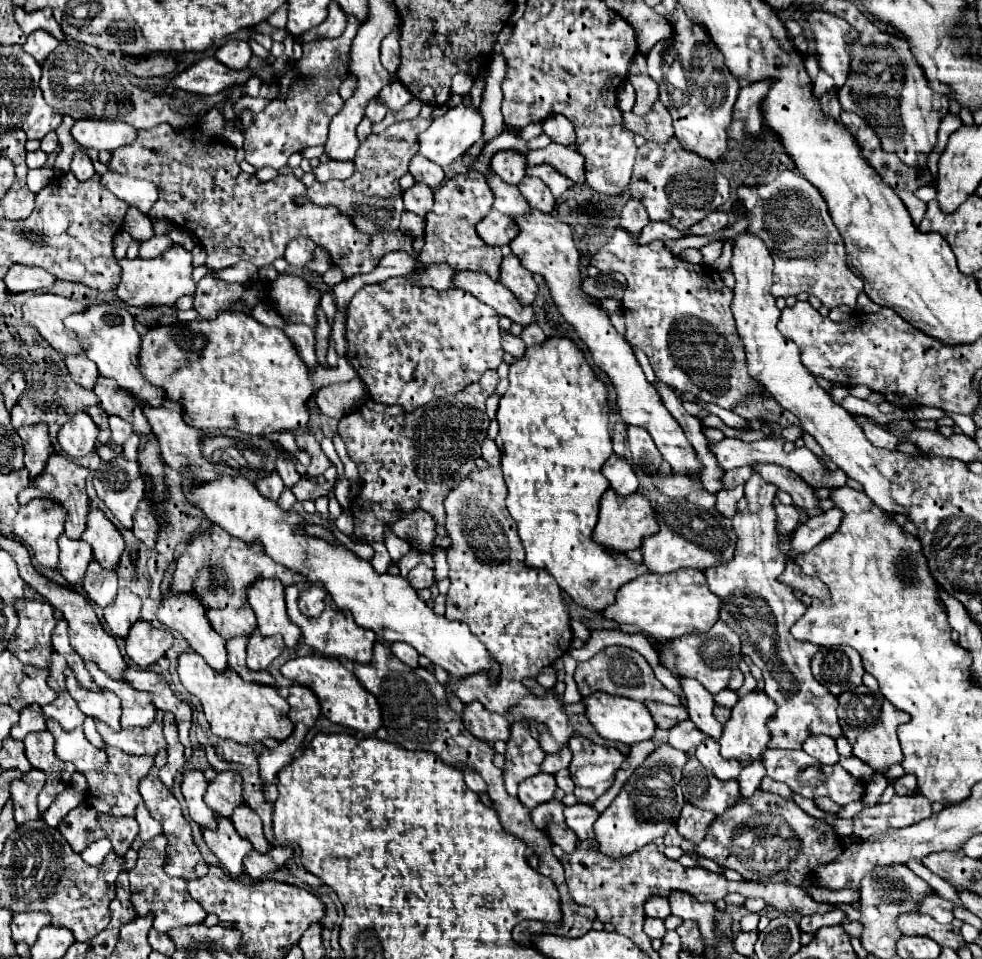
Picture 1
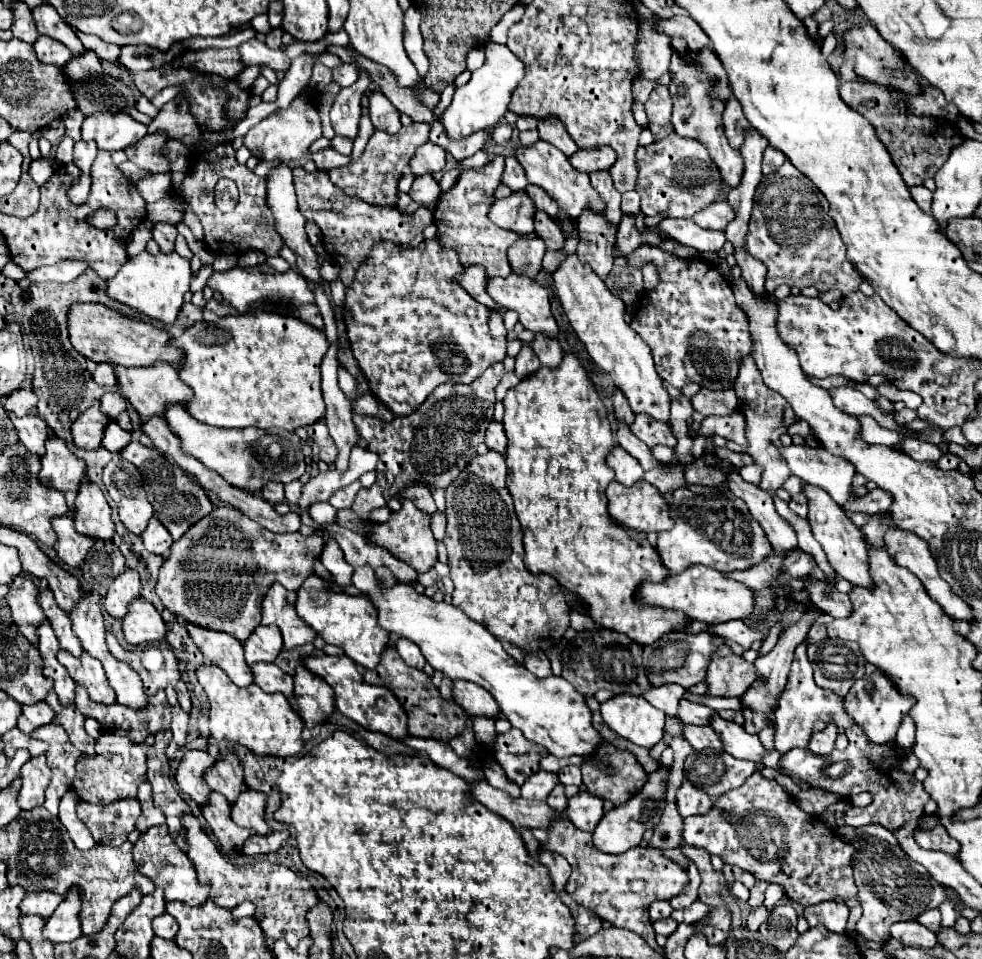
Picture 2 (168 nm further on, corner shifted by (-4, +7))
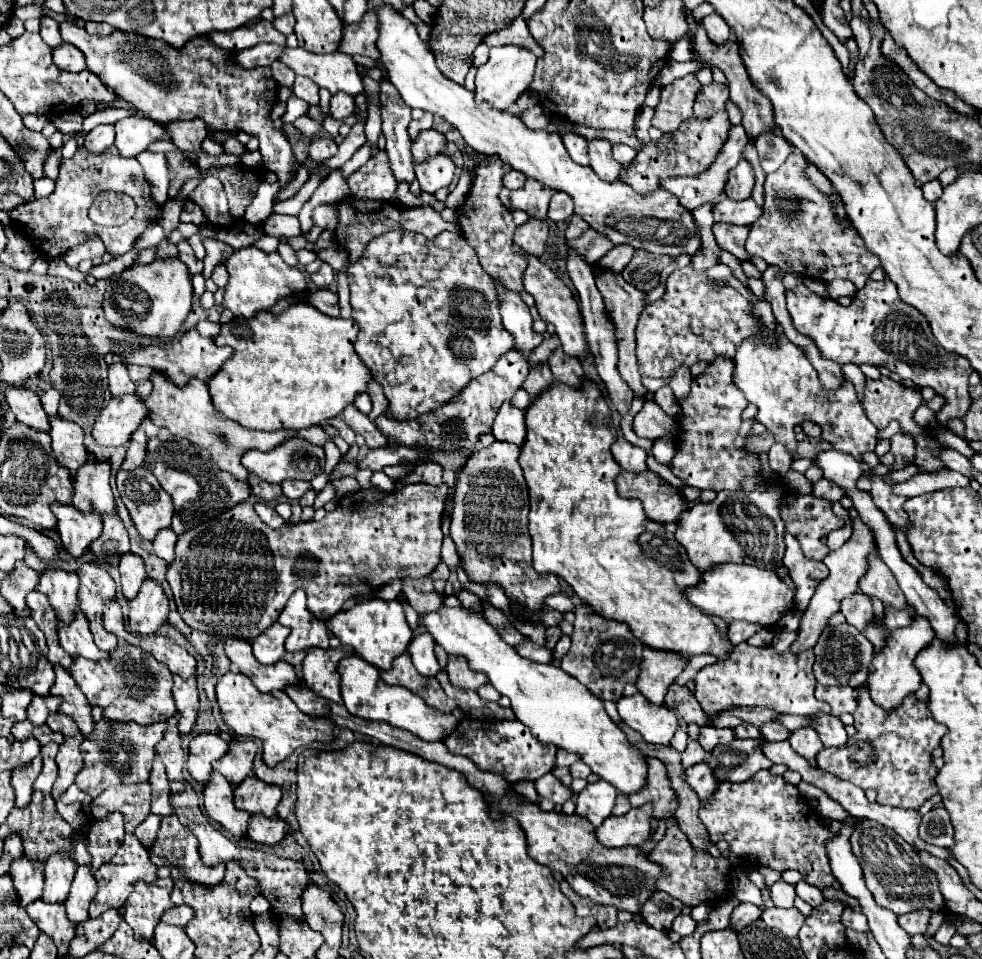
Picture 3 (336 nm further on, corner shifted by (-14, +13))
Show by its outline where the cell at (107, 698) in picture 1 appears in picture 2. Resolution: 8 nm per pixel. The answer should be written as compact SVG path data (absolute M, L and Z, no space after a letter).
M59 650L57 660L69 670L71 678L79 686L85 686L85 690L87 690L89 698L93 698L93 702L99 702L99 704L115 702L113 688L109 686L109 682L105 678L105 670L103 670L101 662L91 658L87 652L83 652L81 658L75 658L73 654L69 654L65 650Z

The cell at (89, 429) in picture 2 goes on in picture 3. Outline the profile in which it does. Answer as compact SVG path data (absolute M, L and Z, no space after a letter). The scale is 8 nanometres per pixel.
M137 394L111 398L111 402L107 404L107 408L101 412L101 416L97 418L93 426L93 438L105 446L127 446L131 440L131 434L141 426L145 418L149 418L149 412L147 412L145 402Z

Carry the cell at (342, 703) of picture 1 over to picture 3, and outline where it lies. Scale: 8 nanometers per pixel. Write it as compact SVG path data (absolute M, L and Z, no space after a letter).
M359 656L343 658L339 664L339 676L341 676L341 698L345 702L345 708L353 716L359 716L365 720L387 722L395 728L407 730L407 732L423 738L423 740L443 740L455 728L453 714L441 714L435 708L429 708L423 698L415 696L411 690L407 690L403 686L383 684L379 670L367 662L363 662Z

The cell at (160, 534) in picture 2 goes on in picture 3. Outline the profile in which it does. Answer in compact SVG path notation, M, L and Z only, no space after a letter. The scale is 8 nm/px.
M163 528L155 540L153 540L153 550L155 550L155 556L159 556L161 560L165 560L167 564L171 564L171 560L175 558L175 542L177 542L177 534L171 530L171 528Z

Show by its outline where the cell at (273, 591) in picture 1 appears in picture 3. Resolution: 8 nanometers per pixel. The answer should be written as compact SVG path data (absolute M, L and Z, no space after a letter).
M299 588L287 602L279 622L291 628L285 642L287 652L305 652L309 648L329 648L329 630L325 622L317 620L305 606L305 592Z

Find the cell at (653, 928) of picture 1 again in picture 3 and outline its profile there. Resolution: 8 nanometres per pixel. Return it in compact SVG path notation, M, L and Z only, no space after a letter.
M679 914L673 922L673 930L679 934L679 936L691 936L693 930L695 930L697 922L691 918L691 916L685 916L685 914Z

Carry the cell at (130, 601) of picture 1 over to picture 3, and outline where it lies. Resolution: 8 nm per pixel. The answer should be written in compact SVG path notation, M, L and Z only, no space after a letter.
M133 552L123 554L119 560L119 574L121 574L121 588L123 588L125 598L133 600L135 594L139 592L143 580L147 578L143 560Z

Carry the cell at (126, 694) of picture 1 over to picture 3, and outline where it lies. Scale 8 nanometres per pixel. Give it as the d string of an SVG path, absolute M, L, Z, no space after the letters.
M83 564L79 570L79 608L83 610L83 614L87 616L89 624L91 624L91 632L95 636L95 644L109 652L117 646L117 636L107 632L103 628L103 606L107 600L115 598L115 582L111 578L111 574L97 566L97 564Z

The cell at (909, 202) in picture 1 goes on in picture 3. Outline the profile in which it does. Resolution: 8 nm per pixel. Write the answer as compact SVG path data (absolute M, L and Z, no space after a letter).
M931 180L931 182L923 184L921 188L923 188L923 196L925 196L929 202L935 202L935 200L943 194L943 186L941 186L939 180Z

